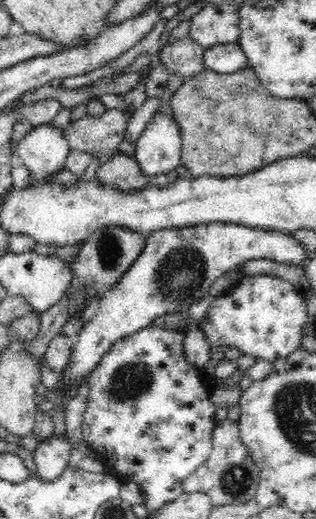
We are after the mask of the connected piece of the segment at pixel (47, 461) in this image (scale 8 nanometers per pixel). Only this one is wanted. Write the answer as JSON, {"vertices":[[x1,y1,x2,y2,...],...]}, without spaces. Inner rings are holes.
{"vertices":[[55,433,37,443,33,456,37,476,43,481,56,481,68,468,72,443,67,435,62,437]]}

